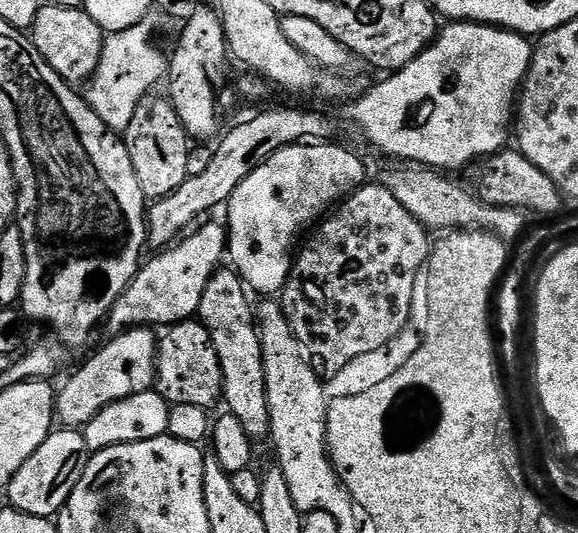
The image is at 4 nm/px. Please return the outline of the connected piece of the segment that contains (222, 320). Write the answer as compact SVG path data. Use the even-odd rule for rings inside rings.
M219 270L208 283L201 298L197 313L198 323L209 334L217 362L223 375L222 403L227 403L226 411L245 426L253 438L266 437L271 431L269 398L265 386L265 358L263 338L257 323L257 315L251 309L252 297L243 279L234 270Z

